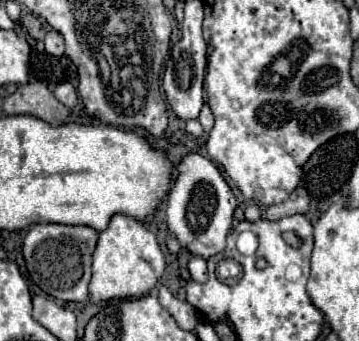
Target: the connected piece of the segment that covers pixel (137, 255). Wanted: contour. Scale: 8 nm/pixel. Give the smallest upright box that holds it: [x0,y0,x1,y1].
[90,215,166,301]

